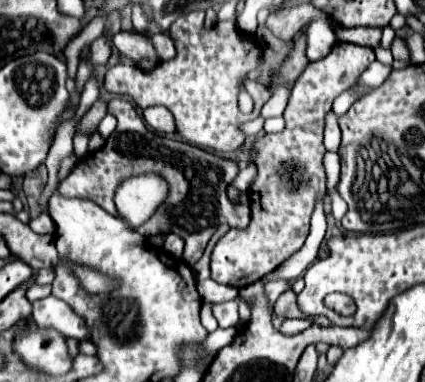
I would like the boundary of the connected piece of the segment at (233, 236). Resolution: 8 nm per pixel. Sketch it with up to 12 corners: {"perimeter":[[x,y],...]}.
{"perimeter":[[337,43],[253,143],[251,223],[211,253],[247,287],[303,247],[325,193],[325,117],[373,61]]}

